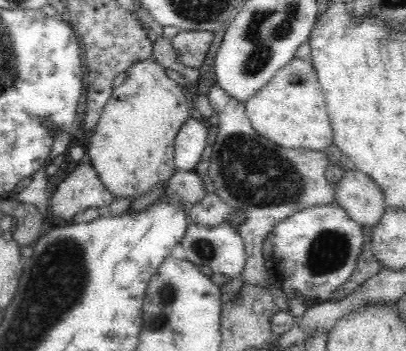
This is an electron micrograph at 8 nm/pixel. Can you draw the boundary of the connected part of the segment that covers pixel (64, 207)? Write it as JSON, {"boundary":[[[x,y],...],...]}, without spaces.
{"boundary":[[[78,163],[75,169],[57,185],[51,201],[50,213],[69,221],[75,217],[77,212],[81,212],[91,207],[105,209],[110,203],[113,203],[114,195],[101,183],[97,172],[91,163]]]}

